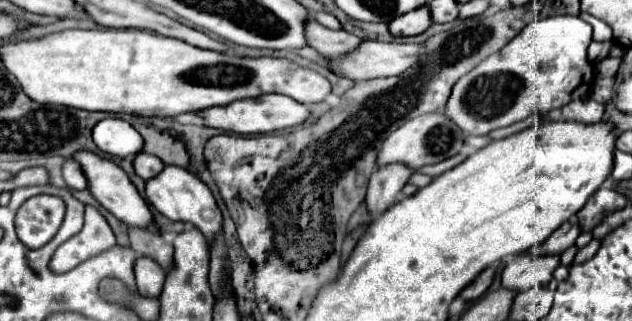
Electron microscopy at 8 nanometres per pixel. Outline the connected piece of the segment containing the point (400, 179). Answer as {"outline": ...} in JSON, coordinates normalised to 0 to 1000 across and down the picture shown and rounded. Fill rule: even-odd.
{"outline":[[[619,511],[616,523],[597,523],[584,561],[578,617],[584,667],[593,673],[606,667],[625,629],[625,611],[634,598],[650,542],[653,536],[647,536],[647,523],[634,523],[634,511]]]}

